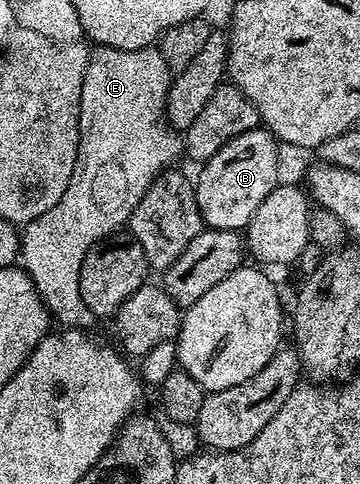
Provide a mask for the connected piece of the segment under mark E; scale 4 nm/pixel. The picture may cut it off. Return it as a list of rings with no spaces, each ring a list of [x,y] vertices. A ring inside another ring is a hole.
[[[90,49],[81,89],[81,146],[75,172],[71,172],[63,200],[43,216],[24,223],[19,234],[20,265],[37,285],[50,315],[56,321],[58,318],[62,327],[94,325],[93,313],[79,296],[79,268],[83,268],[85,253],[112,239],[116,235],[113,233],[128,223],[139,200],[182,153],[182,139],[166,119],[170,83],[171,71],[160,49]]]

